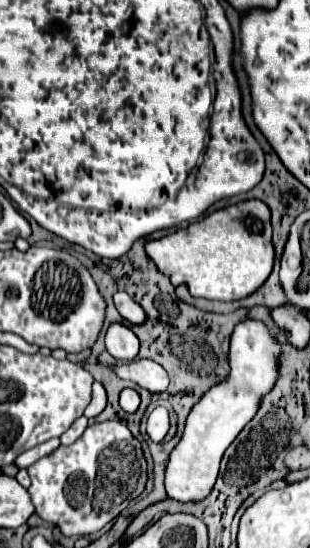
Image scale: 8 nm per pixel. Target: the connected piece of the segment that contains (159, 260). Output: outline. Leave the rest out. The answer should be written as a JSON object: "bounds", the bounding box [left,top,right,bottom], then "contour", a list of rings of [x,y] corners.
{"bounds":[144,199,274,301],"contour":[[[258,199],[230,205],[178,229],[172,235],[148,241],[144,249],[160,273],[164,273],[174,287],[184,283],[192,297],[238,301],[252,295],[272,271],[274,247],[270,209]]]}

